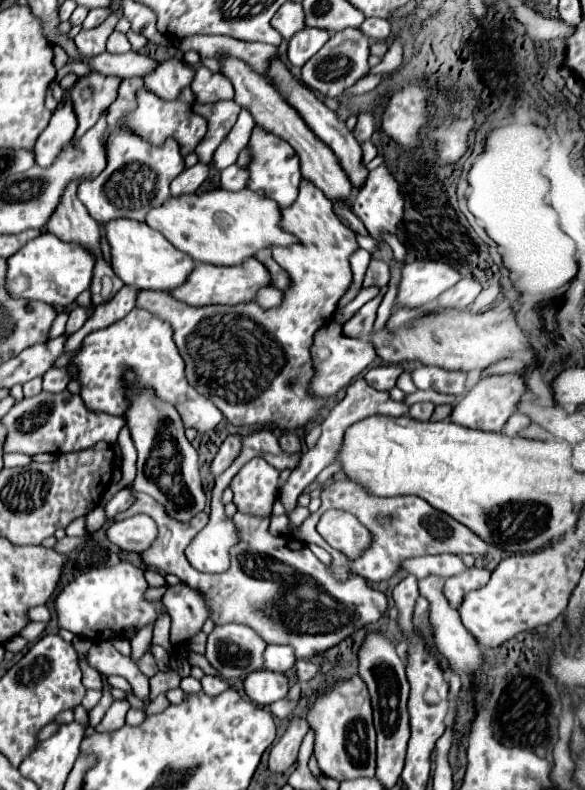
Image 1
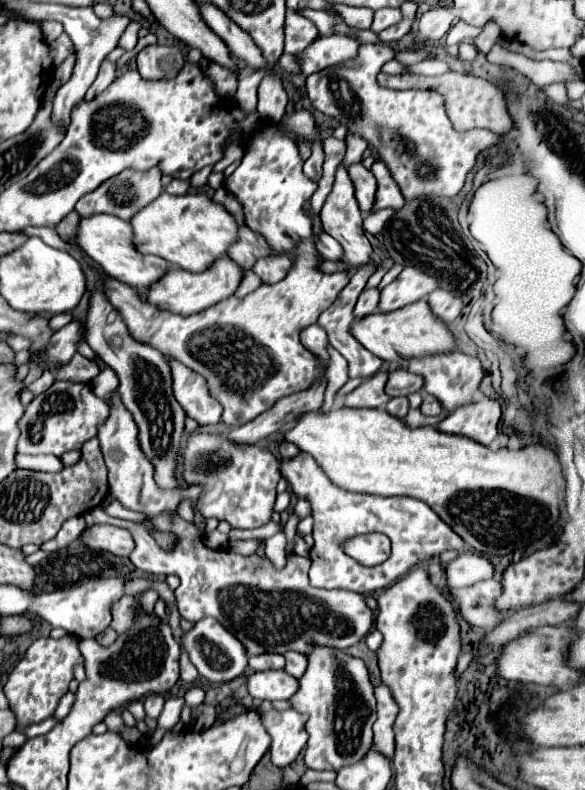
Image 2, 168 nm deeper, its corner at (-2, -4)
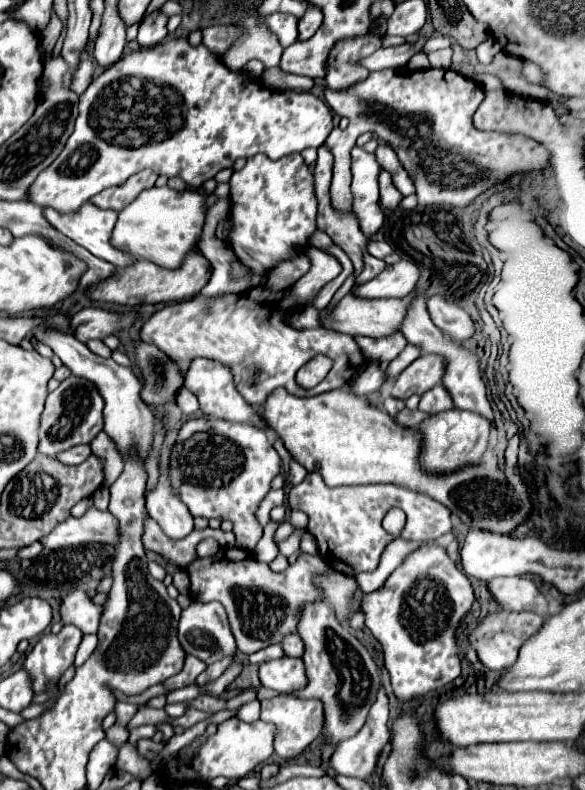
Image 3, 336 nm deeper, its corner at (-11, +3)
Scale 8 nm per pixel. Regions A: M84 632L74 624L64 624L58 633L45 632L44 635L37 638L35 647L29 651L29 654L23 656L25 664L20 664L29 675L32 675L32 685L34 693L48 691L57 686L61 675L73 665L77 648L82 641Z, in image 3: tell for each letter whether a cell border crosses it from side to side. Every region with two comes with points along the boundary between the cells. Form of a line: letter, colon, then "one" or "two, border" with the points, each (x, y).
A: one

